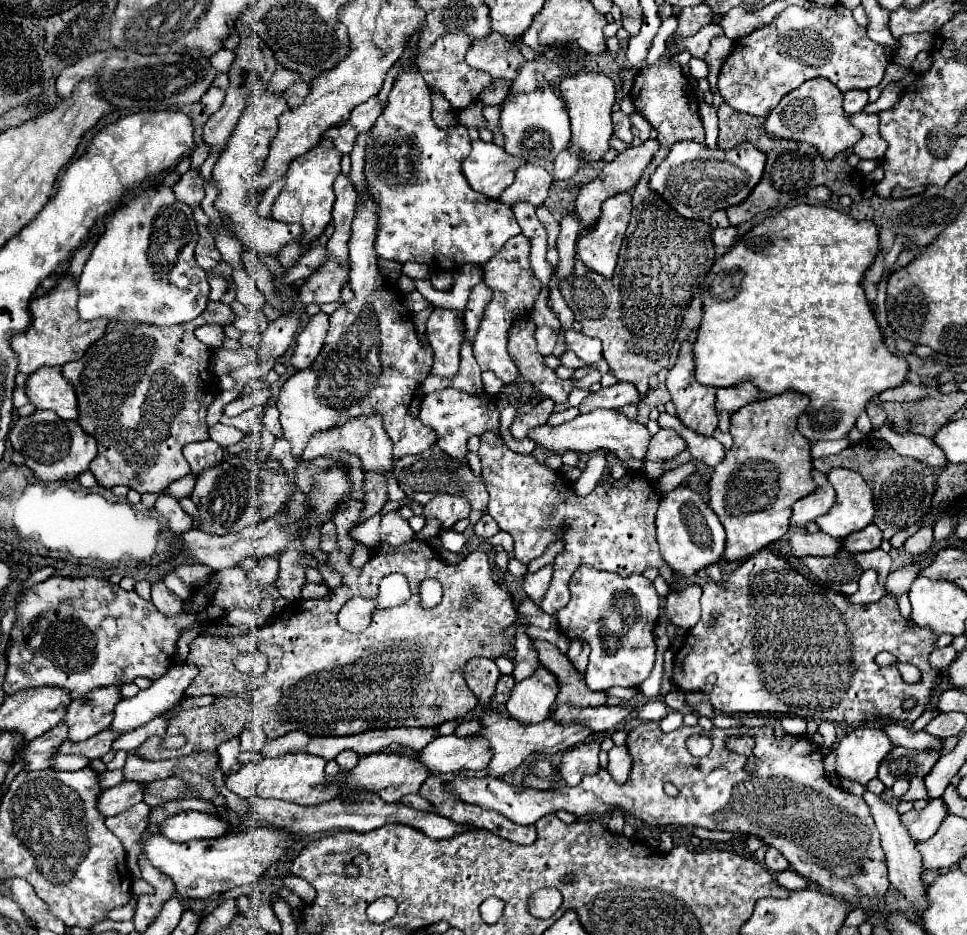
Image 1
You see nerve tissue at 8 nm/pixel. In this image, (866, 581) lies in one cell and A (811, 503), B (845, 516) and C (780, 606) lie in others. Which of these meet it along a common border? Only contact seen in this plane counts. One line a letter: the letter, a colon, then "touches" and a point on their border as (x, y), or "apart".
A: apart
B: apart
C: touches (863, 602)

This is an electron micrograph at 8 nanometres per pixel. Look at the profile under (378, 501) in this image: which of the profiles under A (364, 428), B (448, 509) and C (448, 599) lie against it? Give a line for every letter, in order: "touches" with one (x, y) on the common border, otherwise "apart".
A: touches (378, 472)
B: apart
C: touches (362, 511)

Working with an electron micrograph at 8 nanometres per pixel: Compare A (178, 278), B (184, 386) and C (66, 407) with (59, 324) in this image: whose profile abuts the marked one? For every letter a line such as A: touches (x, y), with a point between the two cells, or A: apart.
A: touches (78, 309)
B: touches (88, 347)
C: touches (43, 366)

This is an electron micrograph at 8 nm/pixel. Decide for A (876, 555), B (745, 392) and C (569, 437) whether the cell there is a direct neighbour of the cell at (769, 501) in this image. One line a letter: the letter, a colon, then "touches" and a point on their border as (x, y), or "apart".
A: apart
B: touches (743, 406)
C: apart

